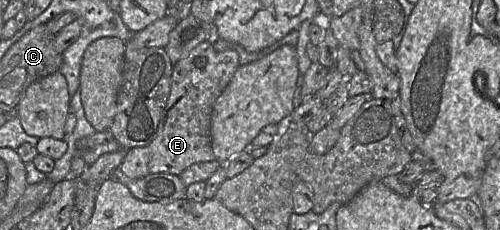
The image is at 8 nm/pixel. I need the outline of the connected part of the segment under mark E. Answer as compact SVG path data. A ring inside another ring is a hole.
M208 41L198 44L186 58L175 63L169 98L155 138L144 147L127 149L119 166L121 172L132 179L156 173L180 175L192 164L215 160L211 144L213 105L239 66L237 51L216 51Z

